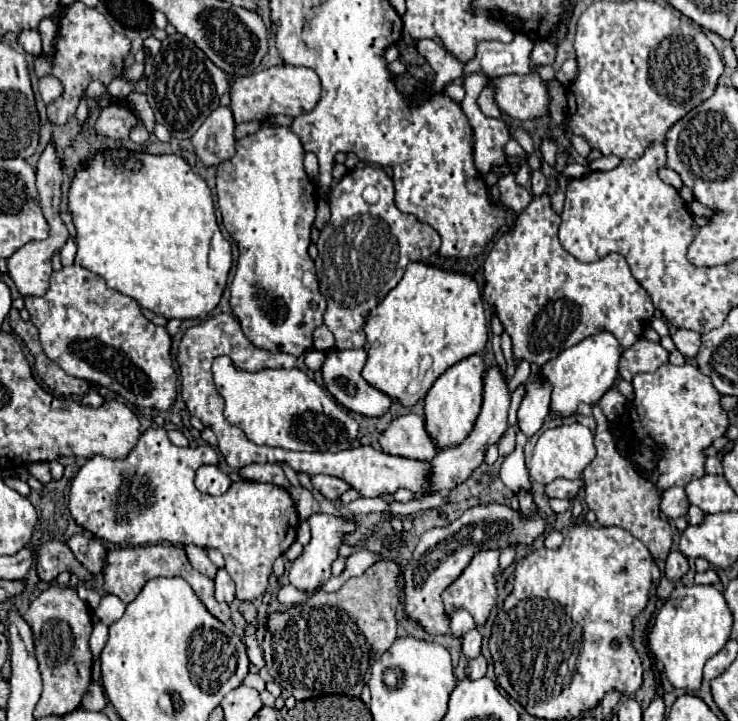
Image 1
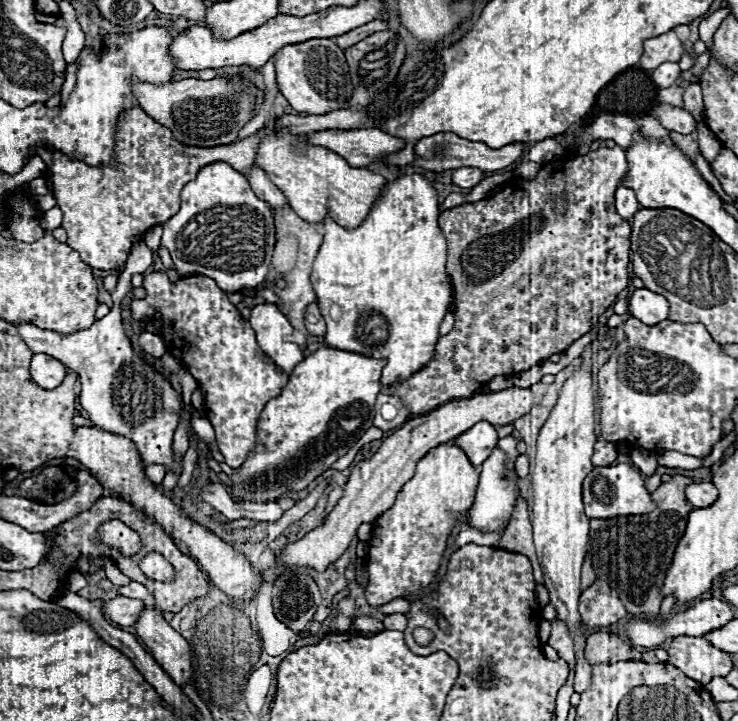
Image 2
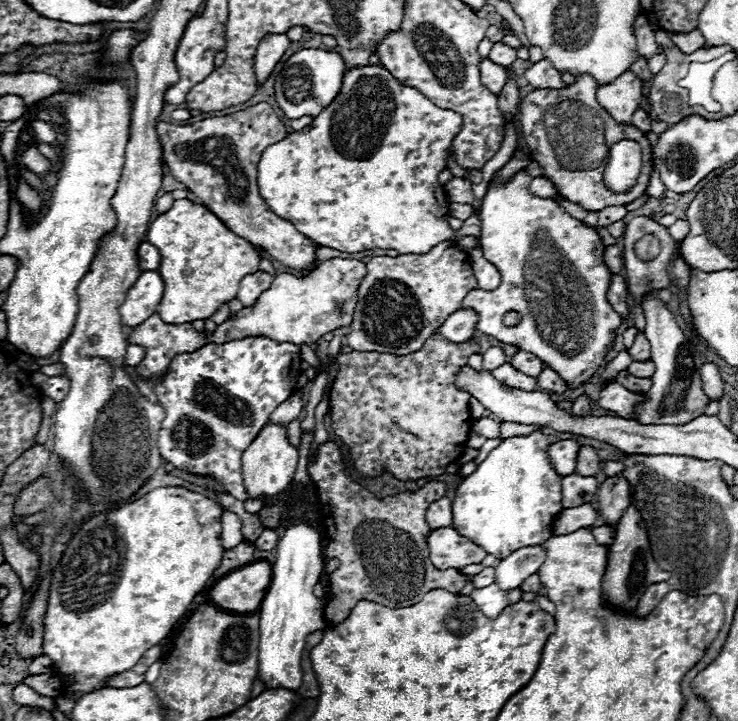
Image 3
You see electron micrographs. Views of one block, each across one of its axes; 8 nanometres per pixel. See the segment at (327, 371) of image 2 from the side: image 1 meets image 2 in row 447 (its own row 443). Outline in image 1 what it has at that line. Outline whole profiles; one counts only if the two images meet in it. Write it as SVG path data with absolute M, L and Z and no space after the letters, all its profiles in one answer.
M220 356L212 364L214 372L214 382L224 398L224 416L230 424L240 426L242 432L252 440L254 444L264 444L264 446L278 446L284 450L294 450L294 452L340 452L352 448L352 442L358 438L358 422L324 390L320 388L314 380L310 380L302 370L290 368L290 370L262 370L262 372L240 372L234 368L232 360L228 356Z

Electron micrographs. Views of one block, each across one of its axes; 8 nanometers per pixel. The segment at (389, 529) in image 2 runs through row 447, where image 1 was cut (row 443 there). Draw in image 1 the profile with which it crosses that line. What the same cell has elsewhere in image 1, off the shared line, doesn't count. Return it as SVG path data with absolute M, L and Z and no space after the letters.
M472 354L452 368L448 368L428 390L424 398L424 416L428 434L436 440L440 448L460 444L474 428L474 422L482 408L482 390L484 390L484 372L486 364L480 354Z

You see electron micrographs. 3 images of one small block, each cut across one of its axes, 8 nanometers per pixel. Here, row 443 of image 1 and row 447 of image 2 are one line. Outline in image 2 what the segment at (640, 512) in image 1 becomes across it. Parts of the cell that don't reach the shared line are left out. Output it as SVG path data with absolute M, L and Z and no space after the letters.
M598 440L594 446L594 456L592 456L592 464L594 466L608 466L616 460L616 448L612 442L606 440Z

